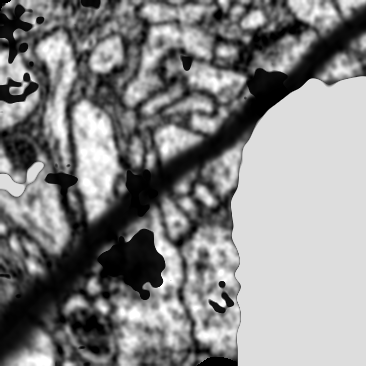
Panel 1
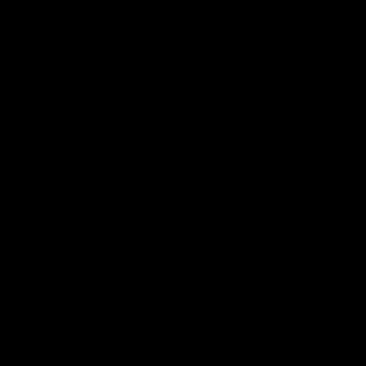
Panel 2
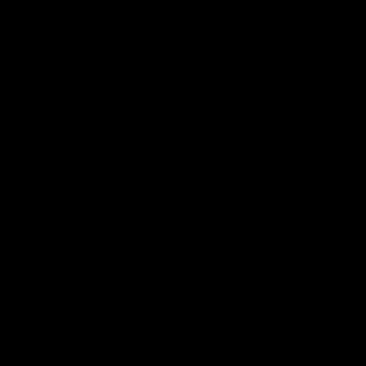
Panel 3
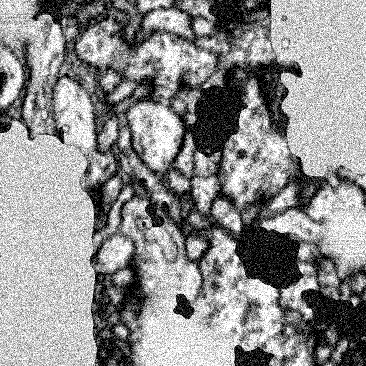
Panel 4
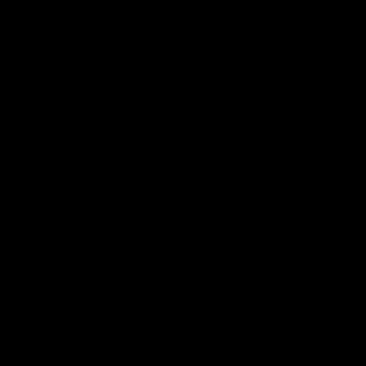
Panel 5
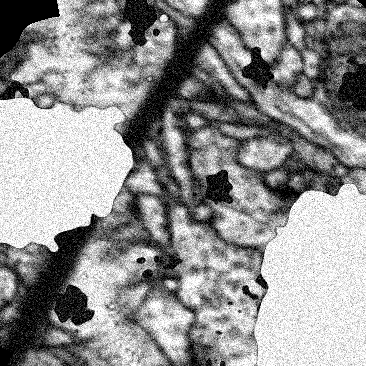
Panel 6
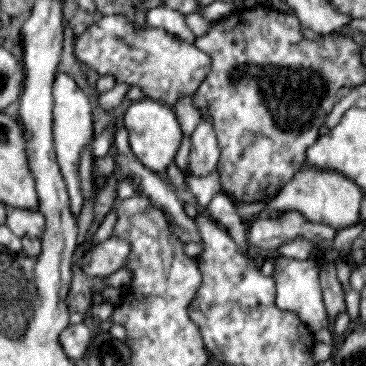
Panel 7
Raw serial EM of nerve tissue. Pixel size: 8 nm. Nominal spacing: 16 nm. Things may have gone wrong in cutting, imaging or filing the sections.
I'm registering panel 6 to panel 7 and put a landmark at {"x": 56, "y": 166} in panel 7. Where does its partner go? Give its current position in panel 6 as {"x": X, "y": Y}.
{"x": 220, "y": 52}

